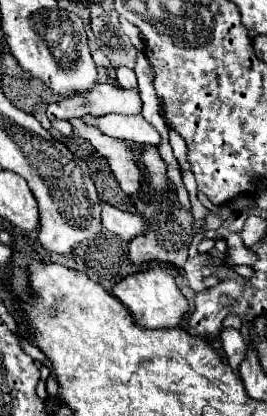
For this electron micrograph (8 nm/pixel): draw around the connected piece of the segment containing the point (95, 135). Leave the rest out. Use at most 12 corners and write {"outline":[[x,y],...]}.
{"outline":[[81,118],[69,120],[73,134],[99,150],[121,190],[139,188],[137,146],[105,136]]}

